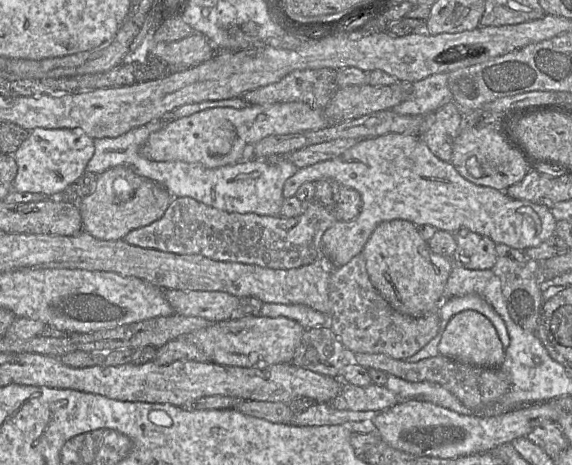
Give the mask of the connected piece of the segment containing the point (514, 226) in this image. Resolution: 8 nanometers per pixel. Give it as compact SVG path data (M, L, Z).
M389 133L374 138L360 140L340 156L300 168L288 178L283 186L283 197L293 197L298 188L306 182L333 179L343 187L357 190L362 198L359 215L348 222L337 221L327 229L321 240L321 257L325 257L335 268L347 264L360 254L375 228L383 221L407 220L415 226L431 225L438 230L455 234L461 229L486 236L496 244L525 251L537 247L555 234L556 219L550 209L525 200L509 198L504 191L487 186L479 186L463 178L451 164L436 157L429 147L415 135Z

